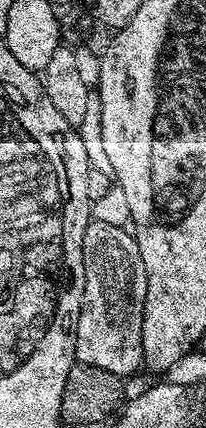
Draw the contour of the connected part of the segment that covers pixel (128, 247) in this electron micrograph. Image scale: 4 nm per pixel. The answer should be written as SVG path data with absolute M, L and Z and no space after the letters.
M91 220L86 225L84 240L84 300L80 308L78 323L74 325L74 357L78 362L88 364L92 368L104 368L104 372L112 372L123 380L143 369L142 357L142 325L144 324L144 304L148 292L148 276L144 268L144 260L140 256L138 241L126 226L116 224L100 224Z

